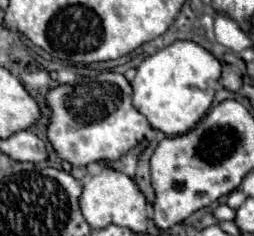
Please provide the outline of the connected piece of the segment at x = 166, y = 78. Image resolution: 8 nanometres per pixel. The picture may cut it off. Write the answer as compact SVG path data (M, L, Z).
M174 41L172 45L146 57L132 81L134 107L150 125L166 135L180 135L192 129L210 109L216 83L220 79L220 61L194 41Z

